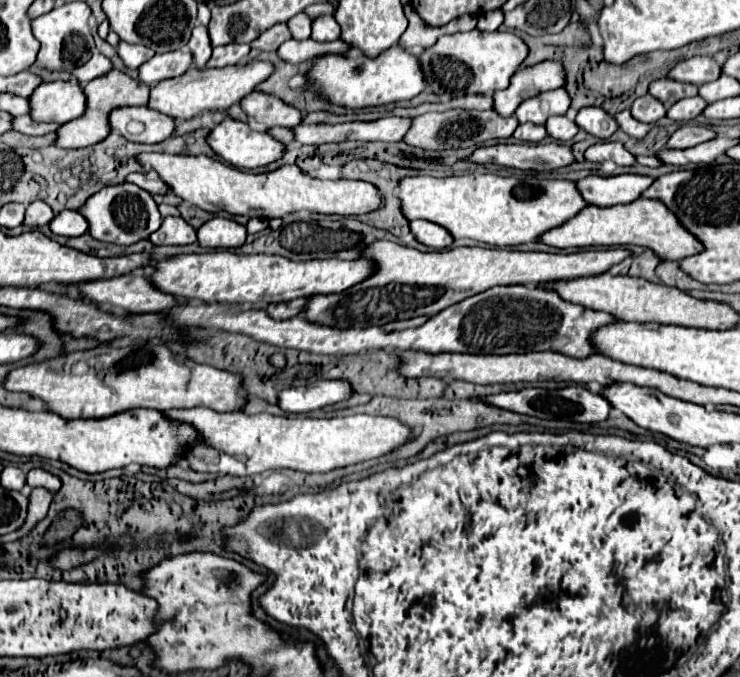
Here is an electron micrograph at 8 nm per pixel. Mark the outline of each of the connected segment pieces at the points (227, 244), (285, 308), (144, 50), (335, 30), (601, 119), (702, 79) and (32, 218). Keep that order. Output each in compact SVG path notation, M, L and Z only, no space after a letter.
M215 217L197 229L197 237L199 237L201 247L209 247L209 249L231 249L233 247L235 249L245 243L247 231L243 225L231 219Z
M287 302L271 303L266 309L268 315L277 320L285 320L293 317L293 315L299 315L302 310L303 306L301 307L301 303L299 303L299 307L291 308L287 305Z
M125 41L119 43L117 47L119 51L119 57L123 59L123 63L129 67L129 69L139 69L147 59L151 59L155 55L155 51L151 51L149 47L145 45L129 45Z
M321 15L315 17L311 23L311 39L315 41L335 41L339 39L339 25L333 19L333 15Z
M583 107L577 113L575 123L585 129L589 135L599 139L609 139L619 127L611 115L607 115L601 107Z
M691 57L687 61L681 61L669 73L669 77L675 81L683 81L683 83L703 85L707 81L715 81L721 77L721 65L709 57Z
M33 201L33 203L27 207L23 225L31 227L31 229L37 229L37 227L47 225L53 217L55 217L55 213L51 211L51 207L47 207L47 203L43 203L43 201Z

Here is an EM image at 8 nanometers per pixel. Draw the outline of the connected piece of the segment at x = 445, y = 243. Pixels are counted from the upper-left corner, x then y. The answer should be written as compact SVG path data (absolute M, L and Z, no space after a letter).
M411 221L409 223L411 233L415 235L415 239L427 247L433 249L447 249L451 247L453 239L449 235L449 231L443 231L443 227L431 223L431 221Z

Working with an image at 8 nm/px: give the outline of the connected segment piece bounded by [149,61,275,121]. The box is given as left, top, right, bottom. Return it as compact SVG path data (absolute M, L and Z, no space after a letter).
M251 61L251 63L237 63L227 65L221 69L197 69L191 67L179 79L165 79L151 89L151 109L163 111L165 115L175 115L179 121L193 119L205 109L211 111L225 111L231 105L237 105L245 95L249 95L259 83L267 81L273 75L275 67L269 61Z

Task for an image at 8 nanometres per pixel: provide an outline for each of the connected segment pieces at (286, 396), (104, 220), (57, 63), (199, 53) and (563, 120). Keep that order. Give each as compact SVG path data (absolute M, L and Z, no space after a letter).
M315 381L305 387L289 387L277 393L279 407L287 413L305 413L347 399L351 387L347 381Z
M133 183L105 187L103 191L87 199L81 213L89 221L89 235L93 239L115 245L133 245L141 239L149 239L149 235L157 231L163 221L151 193L143 191L141 187L135 187Z
M65 3L61 7L55 7L47 15L33 19L33 35L41 43L37 63L49 71L71 71L73 67L79 67L87 59L91 59L91 55L95 53L95 41L89 33L89 17L91 9L87 7L87 3Z
M195 27L193 29L193 35L191 35L191 41L189 41L189 49L195 57L195 63L197 67L205 67L205 63L209 61L211 57L211 41L209 41L209 33L207 33L207 27Z
M557 115L557 117L547 119L545 129L547 129L547 135L553 137L553 139L557 139L557 141L569 141L579 131L579 127L571 119L567 119L565 115L561 115L561 117Z

